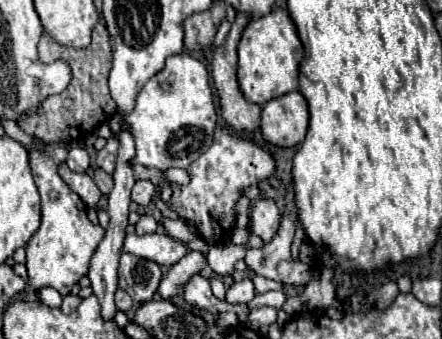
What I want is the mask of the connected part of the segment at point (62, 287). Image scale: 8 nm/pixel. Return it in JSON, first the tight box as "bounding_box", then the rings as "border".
{"bounding_box":[26,145,104,295],"border":[[[48,145],[46,153],[32,151],[30,165],[34,183],[40,191],[42,199],[42,225],[26,243],[26,291],[38,293],[42,287],[52,287],[60,295],[68,295],[72,287],[86,275],[90,269],[90,257],[102,241],[104,229],[100,225],[92,225],[86,217],[86,205],[82,199],[60,179],[56,167],[66,159],[68,151],[62,145]]]}

